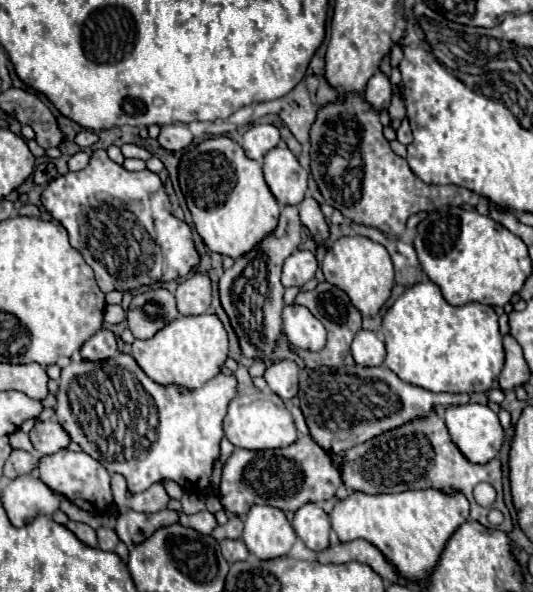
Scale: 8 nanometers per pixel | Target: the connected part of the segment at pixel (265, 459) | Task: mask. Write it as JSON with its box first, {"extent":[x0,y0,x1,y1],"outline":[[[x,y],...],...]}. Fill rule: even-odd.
{"extent":[218,434,340,516],"outline":[[[306,434],[300,436],[292,446],[278,450],[234,450],[224,464],[218,492],[226,512],[232,512],[234,516],[246,516],[254,504],[274,506],[282,512],[296,512],[308,502],[320,504],[330,500],[340,484],[340,468],[334,462],[334,456],[322,450]]]}

